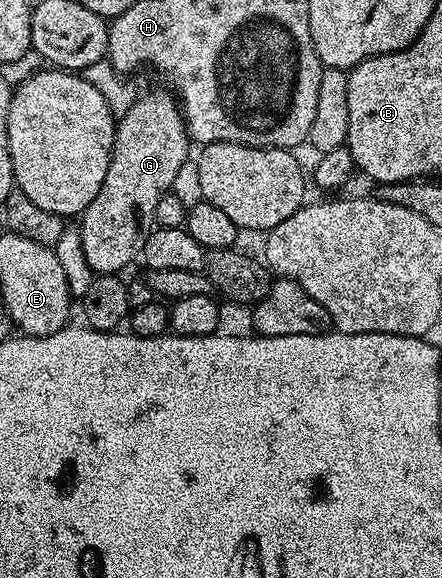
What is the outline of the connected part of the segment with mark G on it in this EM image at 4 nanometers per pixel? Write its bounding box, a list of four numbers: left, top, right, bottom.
[79,89,191,275]

